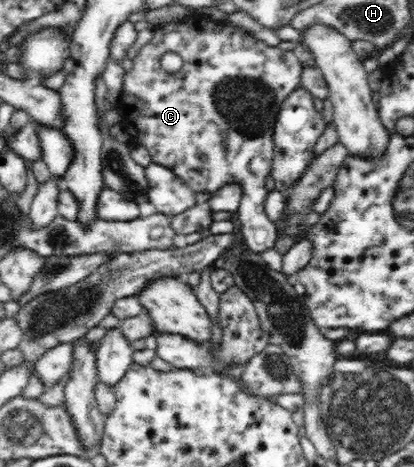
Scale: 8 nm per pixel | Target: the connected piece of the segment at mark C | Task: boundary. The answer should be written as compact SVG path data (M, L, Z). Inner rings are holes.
M189 16L189 18L177 23L158 26L152 38L131 56L131 60L133 60L133 64L129 74L125 77L121 99L123 99L123 102L131 102L132 114L130 118L135 121L139 130L139 135L134 140L134 143L145 146L152 158L152 162L172 170L192 191L195 191L197 203L207 203L213 192L217 192L219 188L227 186L229 182L238 182L243 192L243 201L238 208L238 218L242 222L241 234L244 236L243 244L255 253L261 253L267 250L267 248L273 248L278 230L275 230L275 223L270 221L265 213L263 202L265 202L268 193L267 189L265 189L265 178L269 176L272 168L274 158L274 128L280 106L288 94L291 94L297 87L302 86L301 72L304 68L302 68L302 64L297 60L297 56L293 52L283 52L279 48L271 48L264 41L255 40L255 38L243 34L240 28L236 28L229 23L211 24L211 21L205 18L200 17L200 20L197 20L197 16ZM167 52L178 54L183 59L181 70L169 73L162 68L160 60Z

